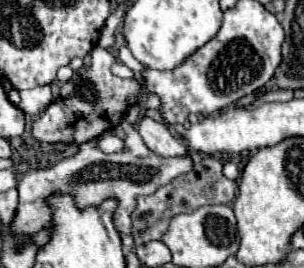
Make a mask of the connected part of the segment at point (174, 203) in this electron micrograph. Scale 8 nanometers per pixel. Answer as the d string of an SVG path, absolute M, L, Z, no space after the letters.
M200 155L196 157L194 169L190 173L176 177L172 183L160 187L154 195L142 197L138 201L138 209L132 217L134 241L142 245L152 239L162 239L162 233L166 233L166 225L170 225L170 217L180 215L180 213L192 213L194 209L204 207L204 205L218 205L218 203L230 205L236 197L236 191L238 191L238 183L222 175L222 161L210 155Z

